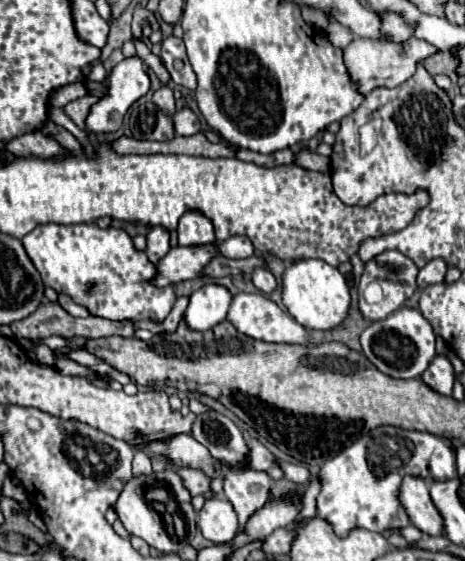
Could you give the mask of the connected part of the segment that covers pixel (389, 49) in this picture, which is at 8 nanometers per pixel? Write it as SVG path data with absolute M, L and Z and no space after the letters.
M356 37L344 49L344 63L348 63L348 71L352 71L352 79L360 83L360 93L368 95L372 89L378 89L378 87L392 89L402 85L416 73L416 65L422 65L424 59L436 55L438 51L440 51L438 47L416 37L412 37L412 43L408 43L408 47L396 47L396 43L384 43L382 39Z

